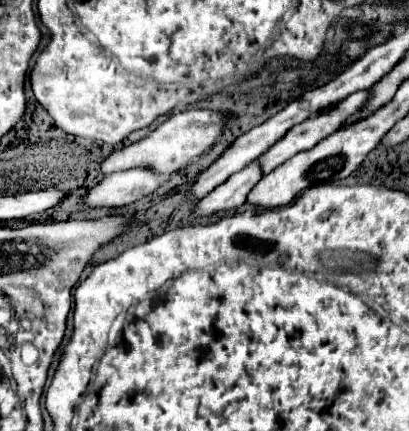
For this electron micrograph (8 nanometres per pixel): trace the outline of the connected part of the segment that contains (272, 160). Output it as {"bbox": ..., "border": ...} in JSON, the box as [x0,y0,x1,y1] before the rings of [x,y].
{"bbox":[258,90,370,174],"border":[[[358,90],[356,94],[350,94],[348,98],[344,98],[342,102],[338,102],[336,106],[332,106],[332,110],[326,110],[326,112],[320,112],[318,116],[310,116],[308,120],[304,120],[302,124],[298,124],[298,126],[294,126],[284,138],[280,138],[274,146],[272,146],[272,150],[268,150],[268,152],[264,152],[260,158],[258,158],[258,162],[262,164],[262,170],[264,170],[264,174],[268,174],[270,170],[274,170],[276,166],[280,166],[280,164],[284,164],[288,158],[292,158],[294,154],[298,154],[298,152],[304,152],[304,150],[310,150],[312,146],[316,146],[320,140],[324,140],[324,138],[328,138],[330,134],[334,134],[352,114],[356,114],[356,112],[360,112],[362,110],[362,106],[366,104],[366,100],[370,98],[370,90]]]}

